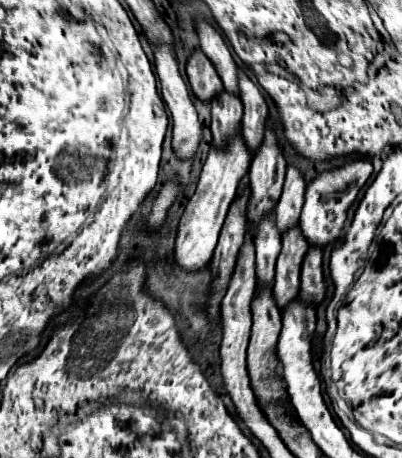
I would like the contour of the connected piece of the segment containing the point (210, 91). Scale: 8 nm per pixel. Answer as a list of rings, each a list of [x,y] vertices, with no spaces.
[[[202,51],[192,53],[192,57],[188,59],[186,73],[188,73],[192,91],[200,101],[212,101],[216,97],[216,93],[224,91],[224,85],[218,77],[214,65]]]

